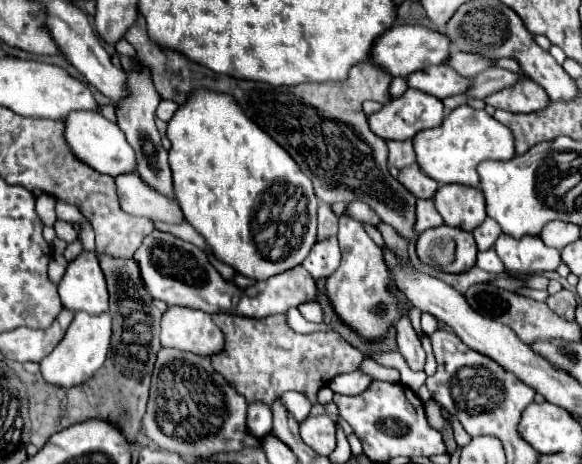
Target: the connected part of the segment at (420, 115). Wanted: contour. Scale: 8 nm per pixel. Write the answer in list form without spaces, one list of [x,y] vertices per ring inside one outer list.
[[[406,89],[398,99],[386,103],[380,111],[368,117],[372,133],[382,139],[412,139],[418,131],[438,127],[444,117],[444,105],[440,99]]]

